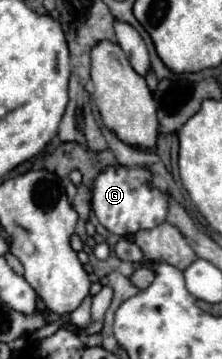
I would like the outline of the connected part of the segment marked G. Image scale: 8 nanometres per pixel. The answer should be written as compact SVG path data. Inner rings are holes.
M114 165L102 171L94 179L94 191L92 191L92 207L94 207L98 221L108 231L120 237L134 235L140 229L158 227L166 219L168 203L158 189L150 189L146 185L150 179L152 179L152 173L148 169L138 169L138 167Z

